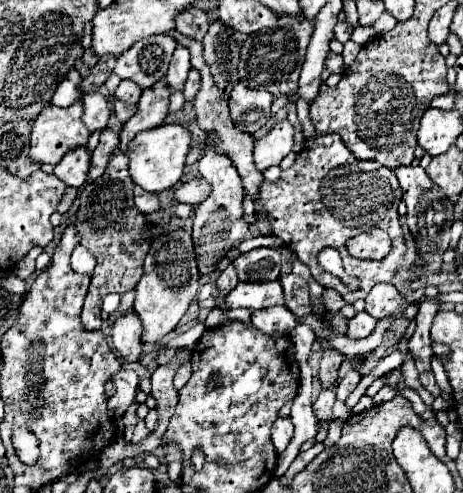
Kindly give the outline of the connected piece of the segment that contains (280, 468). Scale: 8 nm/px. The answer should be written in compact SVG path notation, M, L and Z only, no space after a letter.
M310 366L306 370L302 370L302 384L300 384L298 396L292 402L290 418L292 418L292 424L294 424L294 436L292 436L288 448L282 454L278 454L278 464L276 464L276 470L274 470L276 476L286 474L288 466L298 456L300 446L306 440L314 438L316 432L318 432L318 420L316 420L314 410L312 410L312 370L310 370Z

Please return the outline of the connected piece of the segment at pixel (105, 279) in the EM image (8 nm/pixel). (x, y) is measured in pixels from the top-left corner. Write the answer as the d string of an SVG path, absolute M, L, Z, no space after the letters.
M118 154L118 158L112 158L104 170L104 174L86 184L80 192L82 204L76 212L76 230L80 234L80 244L88 248L96 258L96 268L92 272L90 290L84 300L82 310L82 324L88 330L98 330L102 326L102 310L100 304L106 294L118 292L124 294L132 290L140 276L142 276L142 264L144 256L150 250L148 232L146 232L146 216L140 214L140 210L134 206L132 198L132 176L128 172L128 156Z

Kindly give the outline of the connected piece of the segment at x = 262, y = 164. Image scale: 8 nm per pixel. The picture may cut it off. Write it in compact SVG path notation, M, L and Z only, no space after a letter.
M280 120L264 138L254 142L254 162L260 172L280 164L280 160L292 150L292 134L292 124L288 120Z

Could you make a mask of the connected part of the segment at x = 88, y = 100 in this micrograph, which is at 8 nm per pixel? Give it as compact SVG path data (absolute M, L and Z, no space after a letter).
M92 92L92 94L86 94L86 96L82 98L82 102L84 102L82 122L86 124L86 128L88 128L90 132L102 130L102 128L108 124L108 118L110 118L110 114L112 114L108 100L106 100L100 92Z

